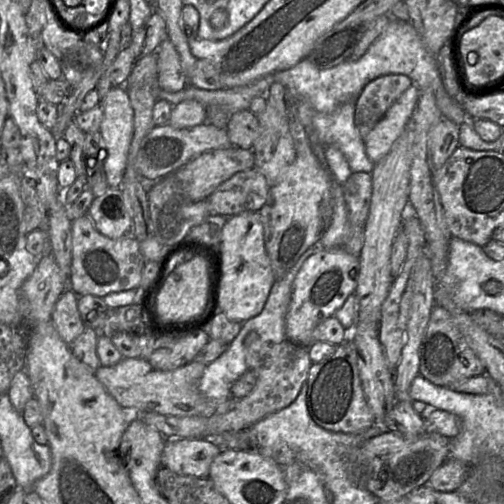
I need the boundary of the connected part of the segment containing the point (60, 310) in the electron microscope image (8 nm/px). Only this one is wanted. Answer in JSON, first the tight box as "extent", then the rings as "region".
{"extent":[52,287,84,345],"region":[[[67,287],[55,304],[52,322],[60,337],[69,345],[84,331],[78,309],[78,295]]]}

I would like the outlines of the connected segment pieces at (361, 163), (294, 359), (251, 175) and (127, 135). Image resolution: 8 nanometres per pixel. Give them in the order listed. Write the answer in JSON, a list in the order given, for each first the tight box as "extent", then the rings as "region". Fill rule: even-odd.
[{"extent":[312,101,375,173],"region":[[[350,101],[332,113],[314,112],[312,129],[321,143],[333,145],[343,153],[352,173],[370,173],[375,164],[365,152],[365,144],[354,117],[355,102]]]},{"extent":[209,331,313,434],"region":[[[255,331],[249,332],[245,339],[246,363],[248,369],[256,374],[256,385],[252,392],[242,398],[230,399],[217,407],[209,417],[211,433],[226,434],[249,428],[261,419],[289,406],[298,396],[303,382],[313,362],[309,348],[288,339],[271,343],[261,339]]]},{"extent":[210,168,269,216],"region":[[[256,168],[235,173],[210,194],[210,214],[232,216],[259,211],[267,201],[269,182]]]},{"extent":[99,86,134,189],"region":[[[124,86],[111,87],[102,98],[100,106],[102,108],[103,117],[99,131],[106,151],[104,170],[108,186],[121,189],[121,183],[128,163],[128,154],[134,132],[134,112],[126,88]]]}]

